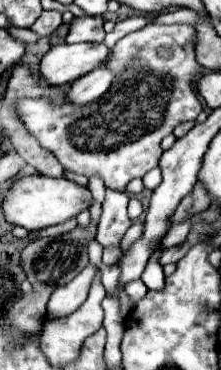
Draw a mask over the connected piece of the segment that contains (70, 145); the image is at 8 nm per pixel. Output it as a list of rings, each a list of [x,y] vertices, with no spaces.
[[[149,23],[141,31],[125,37],[129,45],[117,45],[113,55],[121,55],[121,73],[113,81],[111,89],[101,97],[101,101],[73,107],[67,101],[61,105],[51,105],[47,99],[21,99],[19,113],[25,127],[37,137],[45,149],[53,151],[59,163],[79,175],[93,177],[99,175],[105,187],[115,191],[125,191],[127,183],[135,177],[143,177],[147,171],[159,165],[161,159],[161,139],[171,135],[179,123],[197,119],[201,103],[193,87],[195,79],[205,71],[195,59],[195,29],[191,25],[157,25]]]

